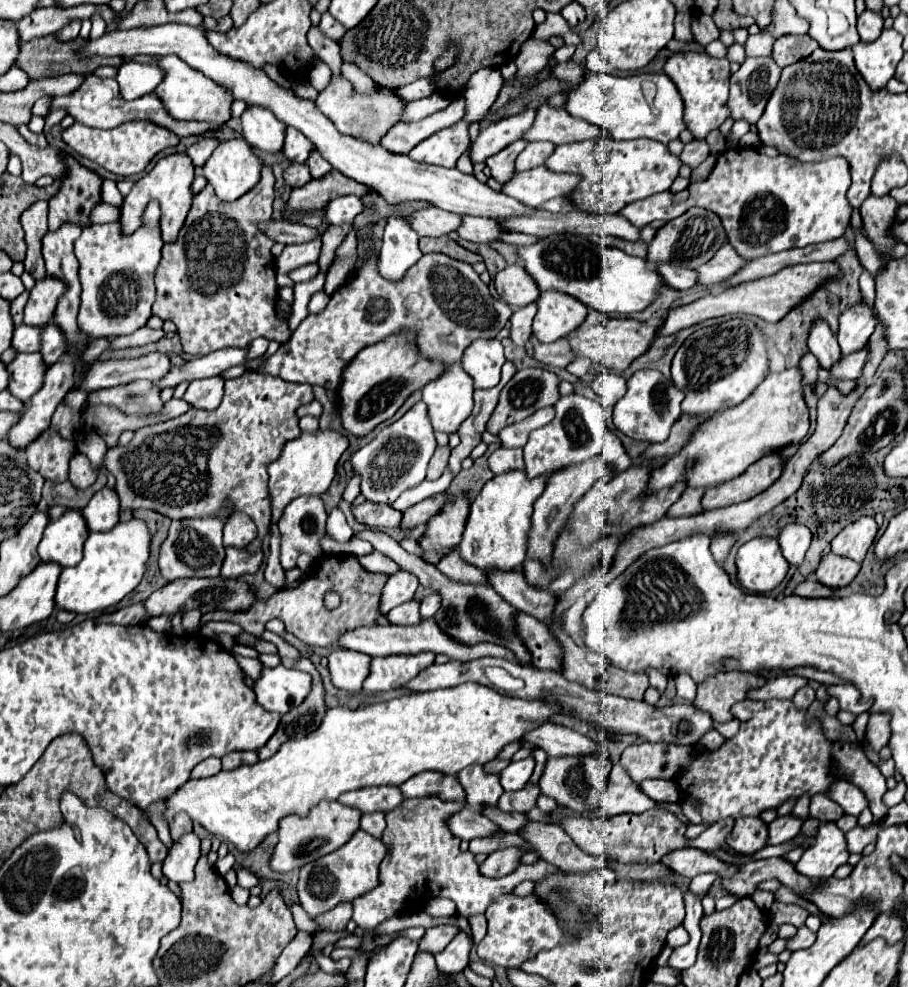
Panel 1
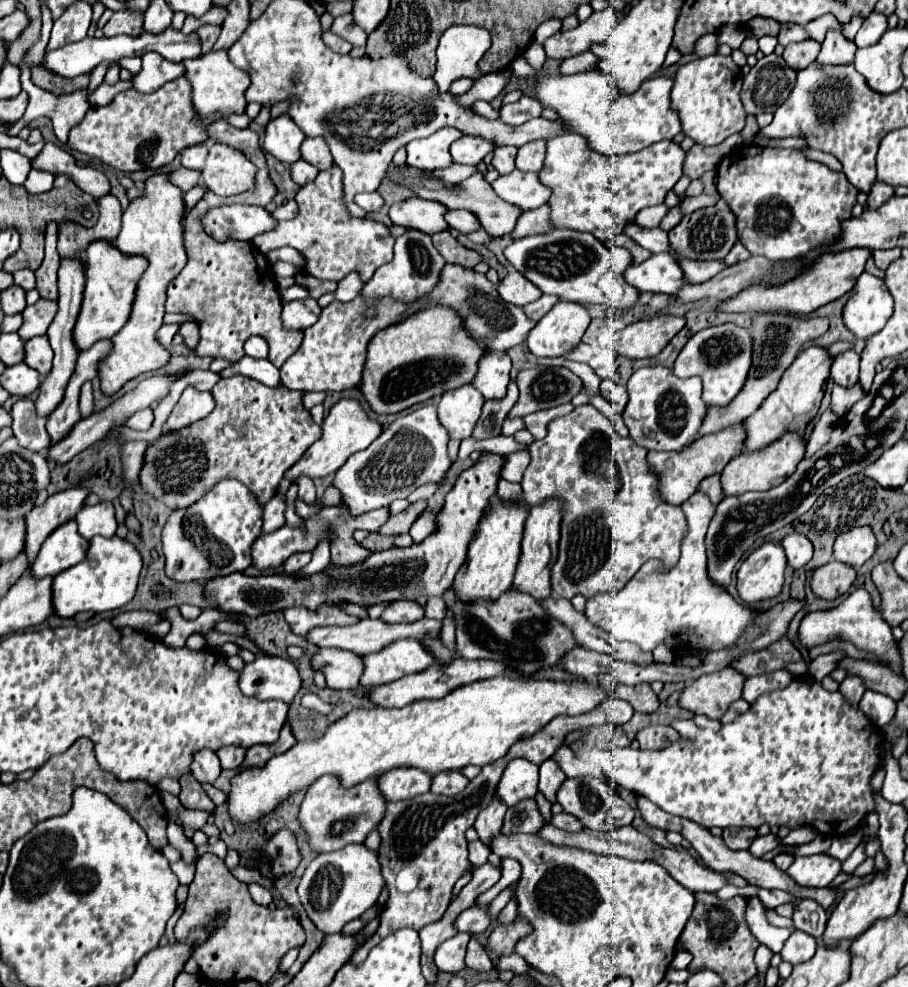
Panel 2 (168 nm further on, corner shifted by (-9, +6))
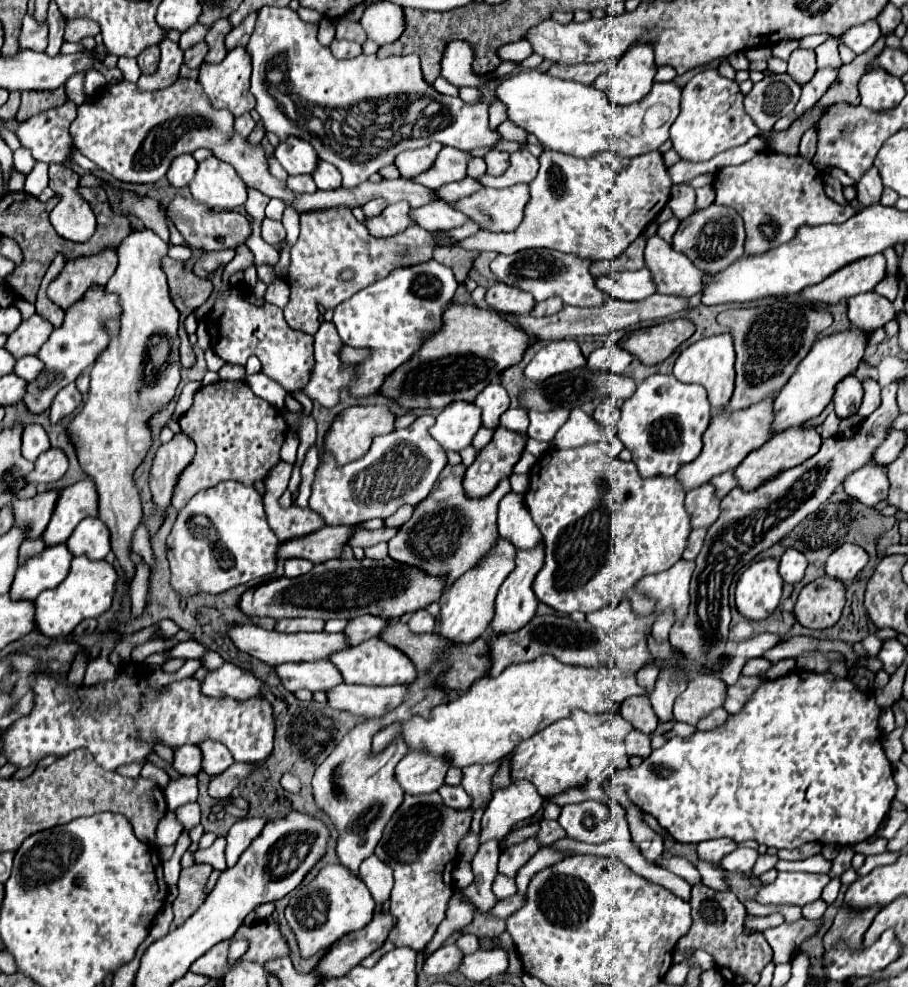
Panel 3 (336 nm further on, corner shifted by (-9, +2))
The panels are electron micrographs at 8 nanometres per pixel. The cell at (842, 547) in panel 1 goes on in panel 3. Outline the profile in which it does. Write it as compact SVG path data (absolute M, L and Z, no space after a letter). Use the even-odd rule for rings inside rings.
M842 545L838 547L826 561L826 575L832 579L840 579L842 583L852 581L868 563L866 551L858 545Z

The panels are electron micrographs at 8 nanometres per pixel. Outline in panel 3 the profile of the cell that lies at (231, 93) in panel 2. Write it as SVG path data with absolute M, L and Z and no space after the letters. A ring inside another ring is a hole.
M234 47L218 65L200 67L200 85L218 109L228 109L236 117L250 113L256 105L250 93L252 63L246 47Z

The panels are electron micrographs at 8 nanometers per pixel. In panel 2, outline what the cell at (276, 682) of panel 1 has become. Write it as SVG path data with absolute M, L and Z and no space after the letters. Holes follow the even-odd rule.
M266 655L240 671L240 687L244 695L260 701L280 699L292 703L302 687L302 679L298 667L290 659Z

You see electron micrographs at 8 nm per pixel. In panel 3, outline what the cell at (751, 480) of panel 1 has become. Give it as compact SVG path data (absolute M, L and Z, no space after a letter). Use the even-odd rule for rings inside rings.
M790 427L790 429L784 429L780 433L776 433L766 445L762 445L760 449L752 451L736 469L734 469L734 475L738 479L738 485L742 489L756 489L760 487L764 481L776 477L780 471L786 471L786 469L792 469L800 463L804 463L806 459L810 459L822 445L822 437L818 435L818 431L814 427L810 429L804 429L804 427Z

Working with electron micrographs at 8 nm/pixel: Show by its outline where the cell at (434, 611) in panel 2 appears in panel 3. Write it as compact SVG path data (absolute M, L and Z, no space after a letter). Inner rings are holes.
M420 609L410 617L408 627L412 633L432 633L434 631L434 617L430 613L426 613L424 609Z

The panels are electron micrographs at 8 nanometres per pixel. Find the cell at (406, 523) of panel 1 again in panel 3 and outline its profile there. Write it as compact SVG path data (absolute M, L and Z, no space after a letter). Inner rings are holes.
M374 529L374 531L356 531L350 539L348 539L348 545L350 547L372 547L376 543L382 543L382 541L388 541L392 539L392 535L396 535L398 529Z

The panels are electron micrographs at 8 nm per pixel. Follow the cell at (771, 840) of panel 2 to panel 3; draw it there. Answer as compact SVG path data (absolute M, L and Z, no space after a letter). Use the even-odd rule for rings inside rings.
M738 847L720 861L720 867L730 873L748 873L752 869L752 865L756 863L756 859L758 859L758 851Z

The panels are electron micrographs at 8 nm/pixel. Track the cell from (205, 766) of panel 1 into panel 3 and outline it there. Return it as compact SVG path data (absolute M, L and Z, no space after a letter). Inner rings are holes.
M182 745L174 747L174 761L172 767L182 775L198 775L200 773L202 755L196 745Z

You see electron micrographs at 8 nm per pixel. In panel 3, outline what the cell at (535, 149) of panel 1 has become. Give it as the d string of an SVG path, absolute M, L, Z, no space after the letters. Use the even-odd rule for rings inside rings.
M520 149L520 151L512 153L510 167L506 169L504 175L500 175L500 177L482 175L482 177L478 177L478 183L482 183L484 187L502 189L502 187L512 187L516 183L530 183L536 177L536 173L538 173L538 159L534 155L530 155L528 149Z

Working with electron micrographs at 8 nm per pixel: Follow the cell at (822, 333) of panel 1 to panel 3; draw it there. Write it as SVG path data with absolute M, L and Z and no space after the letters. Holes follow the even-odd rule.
M850 375L846 377L844 381L838 383L836 387L836 393L834 393L834 411L840 419L846 419L850 415L854 415L862 403L862 395L864 395L864 389L862 389L862 383Z

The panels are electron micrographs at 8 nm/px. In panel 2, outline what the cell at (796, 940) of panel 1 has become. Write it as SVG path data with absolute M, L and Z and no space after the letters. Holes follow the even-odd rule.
M794 929L792 935L788 937L788 941L784 943L784 949L780 951L782 953L782 959L790 961L792 965L800 963L800 961L806 961L814 955L818 947L818 939L800 931L800 929Z

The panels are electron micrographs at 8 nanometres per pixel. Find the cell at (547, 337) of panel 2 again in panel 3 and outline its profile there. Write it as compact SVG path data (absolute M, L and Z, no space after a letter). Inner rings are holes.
M552 341L542 347L524 369L524 379L540 383L552 375L578 369L586 363L576 341Z

